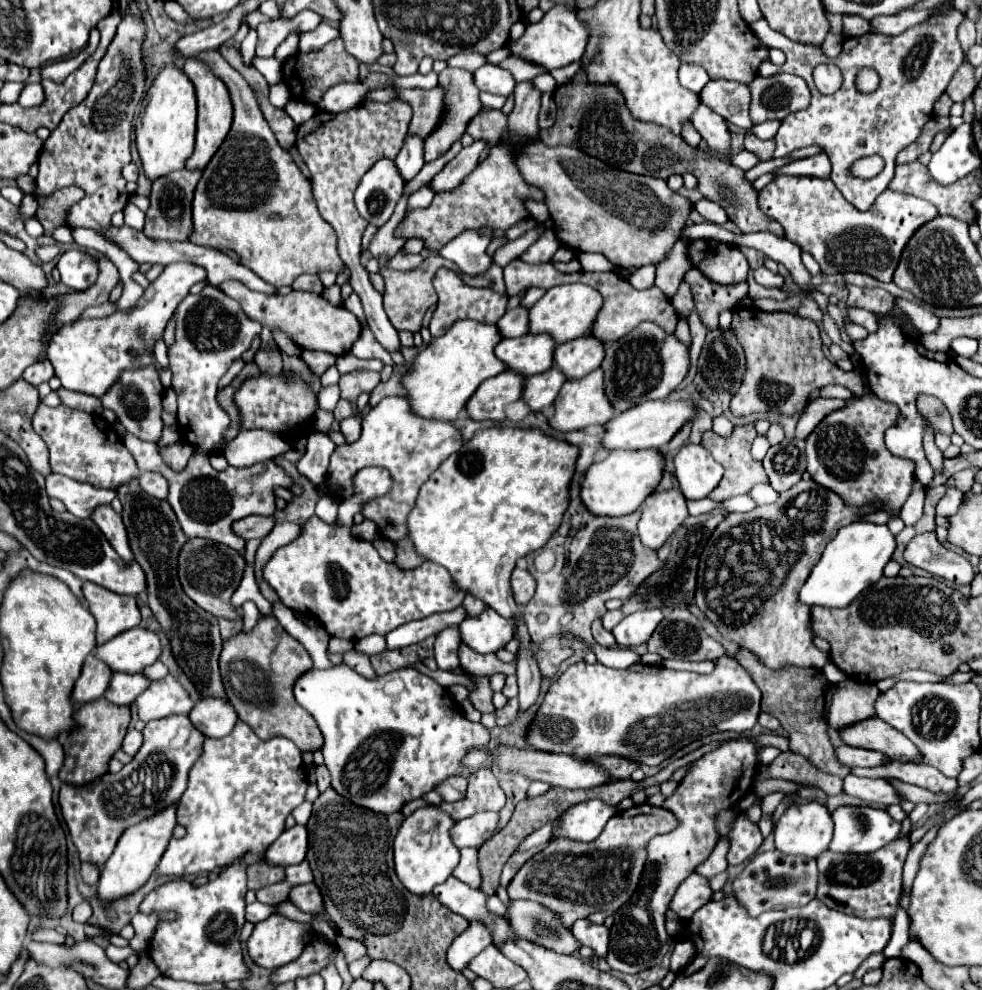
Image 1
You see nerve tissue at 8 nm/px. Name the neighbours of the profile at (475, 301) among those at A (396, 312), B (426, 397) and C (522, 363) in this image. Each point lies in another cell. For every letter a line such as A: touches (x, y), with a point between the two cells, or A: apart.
A: touches (432, 282)
B: touches (463, 319)
C: apart

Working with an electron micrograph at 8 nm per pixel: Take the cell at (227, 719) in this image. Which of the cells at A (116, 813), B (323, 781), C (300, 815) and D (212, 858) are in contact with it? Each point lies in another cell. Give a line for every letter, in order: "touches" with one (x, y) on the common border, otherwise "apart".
A: touches (195, 726)
B: apart
C: apart
D: touches (223, 736)

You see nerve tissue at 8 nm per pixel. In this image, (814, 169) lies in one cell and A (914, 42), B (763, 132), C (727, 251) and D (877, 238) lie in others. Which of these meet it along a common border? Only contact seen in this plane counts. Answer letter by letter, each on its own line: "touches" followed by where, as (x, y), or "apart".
A: touches (829, 162)
B: apart
C: apart
D: touches (803, 176)

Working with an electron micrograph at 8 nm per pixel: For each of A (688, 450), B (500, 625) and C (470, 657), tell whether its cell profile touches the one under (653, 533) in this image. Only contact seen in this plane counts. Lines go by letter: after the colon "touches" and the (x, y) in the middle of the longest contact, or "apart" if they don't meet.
A: touches (683, 494)
B: apart
C: apart

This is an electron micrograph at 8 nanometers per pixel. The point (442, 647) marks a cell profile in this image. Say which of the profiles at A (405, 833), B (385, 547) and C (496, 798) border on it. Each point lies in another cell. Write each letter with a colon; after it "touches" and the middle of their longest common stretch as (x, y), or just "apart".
A: apart
B: apart
C: apart

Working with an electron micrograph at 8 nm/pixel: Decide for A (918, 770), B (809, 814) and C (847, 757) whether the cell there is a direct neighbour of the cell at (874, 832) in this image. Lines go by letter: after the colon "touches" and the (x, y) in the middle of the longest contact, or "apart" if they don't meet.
A: apart
B: touches (832, 830)
C: apart

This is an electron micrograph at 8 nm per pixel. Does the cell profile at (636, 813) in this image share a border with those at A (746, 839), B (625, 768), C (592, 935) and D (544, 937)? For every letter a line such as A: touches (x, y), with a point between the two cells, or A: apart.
A: apart
B: apart
C: touches (576, 920)
D: touches (547, 908)

